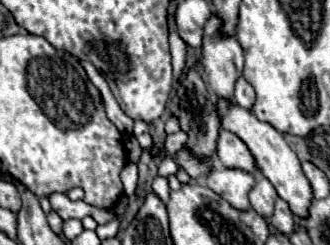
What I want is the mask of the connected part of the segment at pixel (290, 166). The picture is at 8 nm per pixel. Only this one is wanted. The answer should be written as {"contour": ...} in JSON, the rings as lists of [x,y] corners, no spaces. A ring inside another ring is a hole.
{"contour":[[[217,98],[215,102],[215,108],[221,116],[221,126],[227,128],[229,132],[237,134],[249,148],[249,152],[253,154],[255,158],[255,164],[257,164],[257,170],[275,186],[277,194],[289,204],[291,212],[299,218],[307,216],[307,208],[313,200],[313,194],[311,194],[311,186],[301,170],[301,164],[299,164],[299,158],[297,154],[287,146],[285,138],[281,132],[277,132],[271,124],[267,122],[259,122],[249,110],[243,110],[241,106],[237,106],[235,102],[231,102],[229,98]]]}

